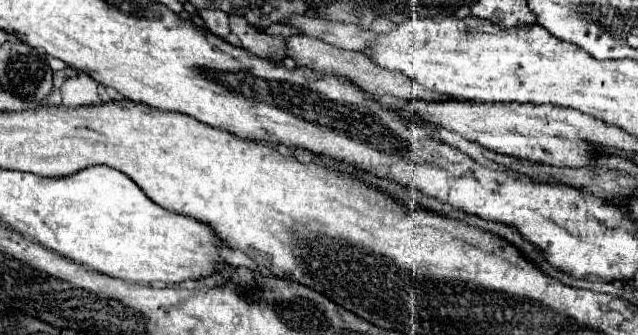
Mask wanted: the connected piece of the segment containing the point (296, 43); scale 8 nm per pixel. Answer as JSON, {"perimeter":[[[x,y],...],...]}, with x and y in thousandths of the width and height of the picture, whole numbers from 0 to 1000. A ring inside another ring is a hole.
{"perimeter":[[[461,104],[461,110],[451,110],[451,146],[448,158],[461,176],[464,194],[470,200],[486,200],[498,218],[524,218],[524,224],[533,224],[533,230],[542,230],[549,236],[552,248],[558,248],[561,260],[567,260],[571,272],[577,278],[586,278],[586,284],[611,284],[611,290],[627,290],[627,296],[708,296],[702,284],[693,284],[693,278],[680,278],[655,248],[649,248],[643,230],[624,218],[624,212],[608,212],[596,194],[589,194],[580,170],[574,170],[571,158],[558,158],[558,152],[542,152],[542,146],[530,146],[530,140],[520,140],[514,128],[505,128],[498,116],[489,116],[489,110],[480,110],[480,104]]]}

